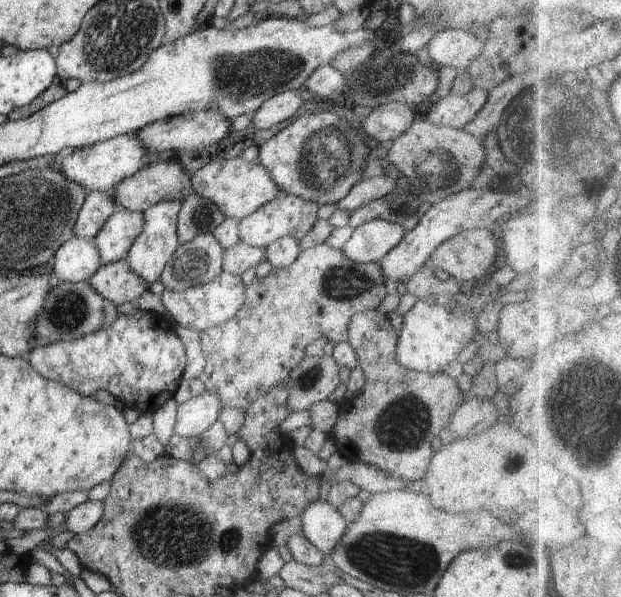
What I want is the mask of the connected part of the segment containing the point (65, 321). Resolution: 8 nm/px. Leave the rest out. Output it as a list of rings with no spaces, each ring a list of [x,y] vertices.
[[[62,282],[52,287],[47,293],[43,307],[34,315],[34,336],[41,346],[61,340],[74,340],[93,333],[103,327],[103,309],[106,305],[101,297],[85,282]]]

